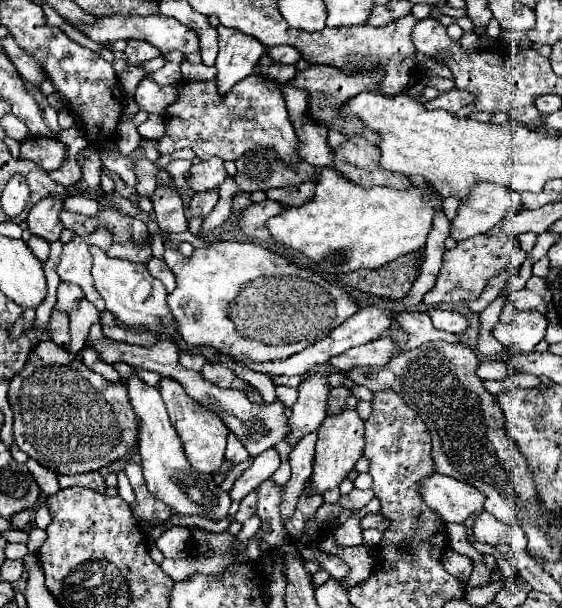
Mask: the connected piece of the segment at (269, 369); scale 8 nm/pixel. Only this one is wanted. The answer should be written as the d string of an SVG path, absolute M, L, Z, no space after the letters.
M369 305L369 307L363 307L361 311L357 311L343 325L339 325L331 335L327 335L325 339L317 341L315 345L307 347L305 351L301 351L301 353L297 353L297 355L293 355L289 359L269 361L269 363L243 363L243 365L249 367L249 369L253 369L253 371L259 371L259 373L269 373L269 375L299 375L299 377L303 377L309 371L309 367L313 367L315 363L327 363L333 355L341 355L341 353L345 353L351 347L365 345L367 341L375 341L379 337L385 337L387 329L391 327L391 317L393 317L391 309L381 309L381 307Z

